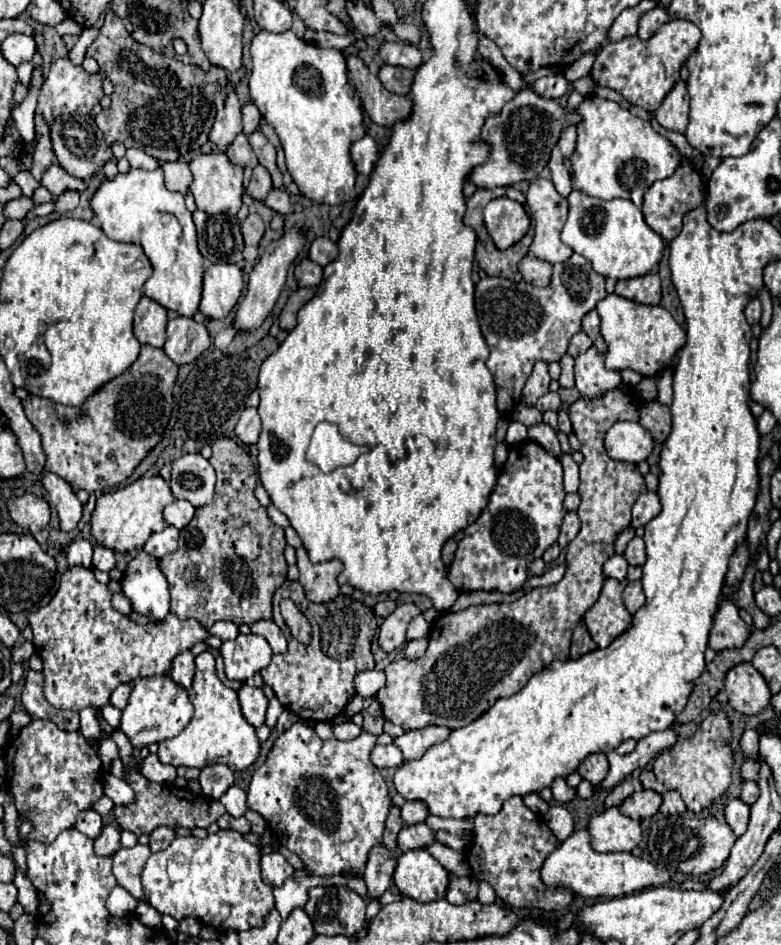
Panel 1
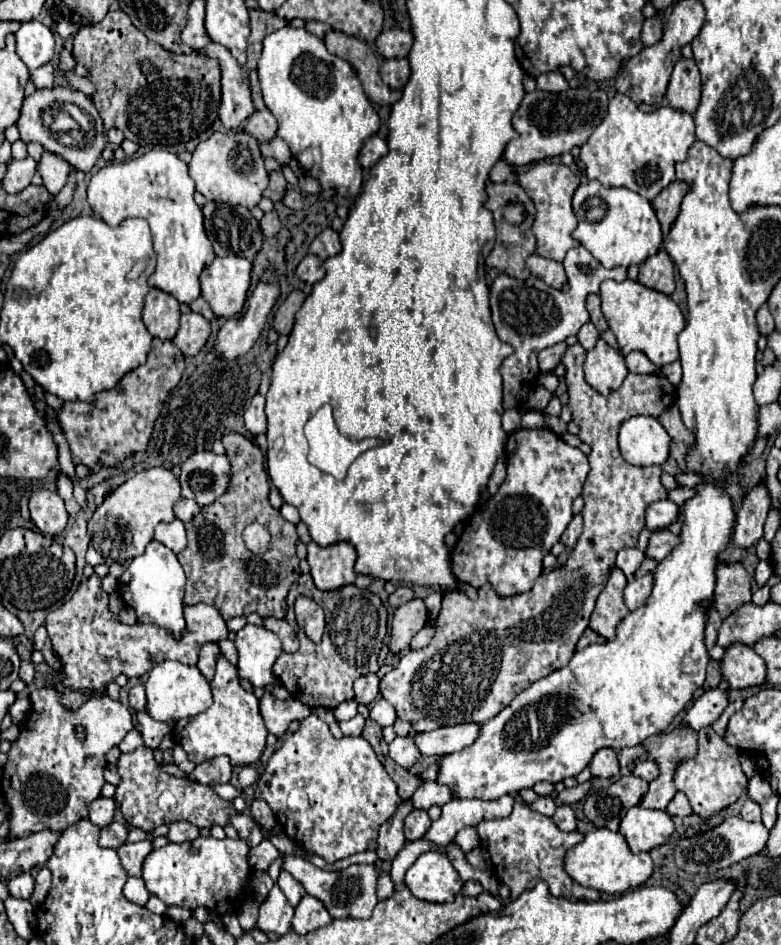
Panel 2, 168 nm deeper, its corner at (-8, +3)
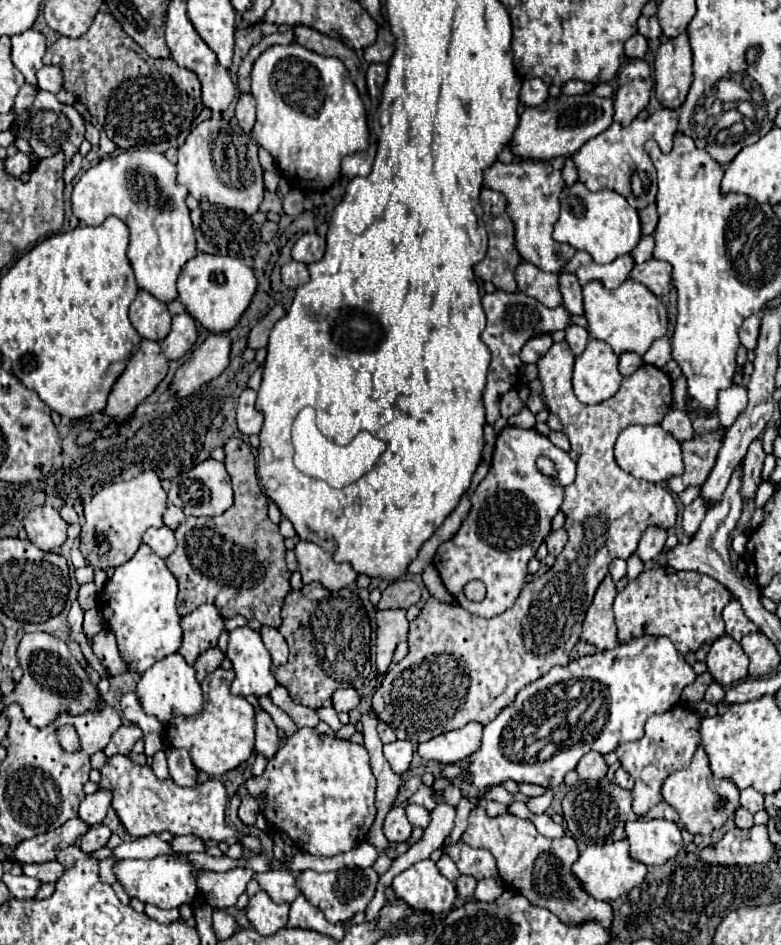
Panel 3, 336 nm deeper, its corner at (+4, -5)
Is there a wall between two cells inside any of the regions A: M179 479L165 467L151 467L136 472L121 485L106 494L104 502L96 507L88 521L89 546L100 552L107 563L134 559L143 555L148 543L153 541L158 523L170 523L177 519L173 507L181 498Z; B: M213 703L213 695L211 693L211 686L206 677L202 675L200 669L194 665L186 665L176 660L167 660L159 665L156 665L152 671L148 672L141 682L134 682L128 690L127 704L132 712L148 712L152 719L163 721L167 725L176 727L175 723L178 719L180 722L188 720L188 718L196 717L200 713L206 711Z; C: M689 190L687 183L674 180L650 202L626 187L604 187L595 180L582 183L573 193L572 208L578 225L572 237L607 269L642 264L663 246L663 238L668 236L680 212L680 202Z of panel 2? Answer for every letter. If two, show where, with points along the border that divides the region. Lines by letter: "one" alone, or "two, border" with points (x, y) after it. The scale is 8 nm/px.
A: one
B: two, border (143, 681), (145, 696), (146, 711)
C: two, border (651, 202), (660, 230), (664, 236)

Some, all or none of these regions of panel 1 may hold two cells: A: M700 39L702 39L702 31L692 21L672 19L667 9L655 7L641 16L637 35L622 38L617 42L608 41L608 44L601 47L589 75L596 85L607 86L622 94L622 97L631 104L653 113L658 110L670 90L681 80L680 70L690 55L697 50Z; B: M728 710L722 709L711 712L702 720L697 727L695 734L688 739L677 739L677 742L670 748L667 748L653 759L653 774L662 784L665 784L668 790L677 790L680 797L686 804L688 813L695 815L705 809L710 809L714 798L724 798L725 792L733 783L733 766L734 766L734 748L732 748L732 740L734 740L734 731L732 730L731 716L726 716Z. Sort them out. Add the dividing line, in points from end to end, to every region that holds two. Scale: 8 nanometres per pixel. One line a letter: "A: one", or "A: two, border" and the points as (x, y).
A: two, border (673, 19), (664, 23), (646, 39), (641, 39), (636, 35)
B: one

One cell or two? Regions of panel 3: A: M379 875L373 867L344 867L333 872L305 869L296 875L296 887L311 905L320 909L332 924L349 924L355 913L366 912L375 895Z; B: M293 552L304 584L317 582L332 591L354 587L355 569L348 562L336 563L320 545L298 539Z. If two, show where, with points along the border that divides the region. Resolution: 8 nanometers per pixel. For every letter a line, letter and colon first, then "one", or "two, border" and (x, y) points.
A: one
B: one

